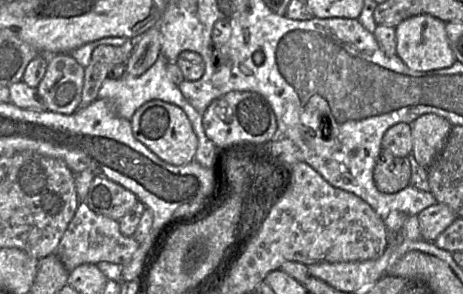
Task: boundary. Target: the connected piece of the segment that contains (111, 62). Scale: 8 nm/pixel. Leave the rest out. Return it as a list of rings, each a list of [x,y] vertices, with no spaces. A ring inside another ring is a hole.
[[[128,39],[120,46],[100,45],[93,50],[90,63],[85,68],[80,108],[87,107],[98,98],[103,82],[115,65],[127,62],[136,40]]]

